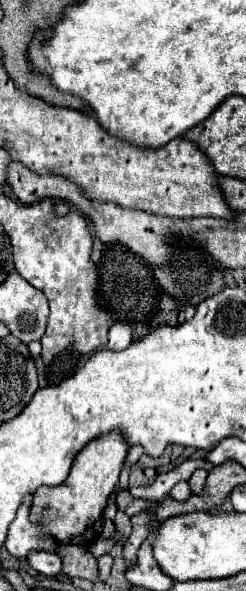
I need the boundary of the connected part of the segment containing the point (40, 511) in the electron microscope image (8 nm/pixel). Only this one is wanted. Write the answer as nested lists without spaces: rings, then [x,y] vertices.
[[[119,433],[103,435],[83,447],[73,461],[71,473],[65,483],[57,487],[37,489],[33,501],[33,521],[41,519],[45,523],[45,531],[49,531],[59,543],[74,543],[79,547],[88,548],[101,533],[101,511],[119,481],[119,471],[127,457],[127,449],[129,445],[125,445]]]

